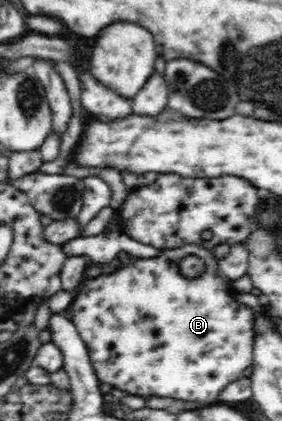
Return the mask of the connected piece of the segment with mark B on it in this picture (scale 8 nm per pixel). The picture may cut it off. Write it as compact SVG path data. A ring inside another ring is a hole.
M184 243L178 247L167 248L162 250L159 255L138 258L134 265L122 267L122 269L118 269L116 273L112 273L108 277L92 278L92 281L86 281L86 285L80 289L76 301L72 301L72 313L74 315L72 315L71 320L74 322L80 338L86 344L91 369L94 369L95 377L98 378L100 383L110 383L114 388L126 391L128 394L143 397L155 395L158 397L173 397L184 401L210 403L210 401L216 400L218 393L226 385L230 385L232 381L238 381L253 362L253 339L254 334L257 334L256 312L253 307L242 304L240 300L236 299L236 295L232 297L232 289L220 277L220 264L217 263L217 258L202 243ZM187 255L196 255L205 263L205 272L194 279L184 276L178 268L178 261L184 259Z

